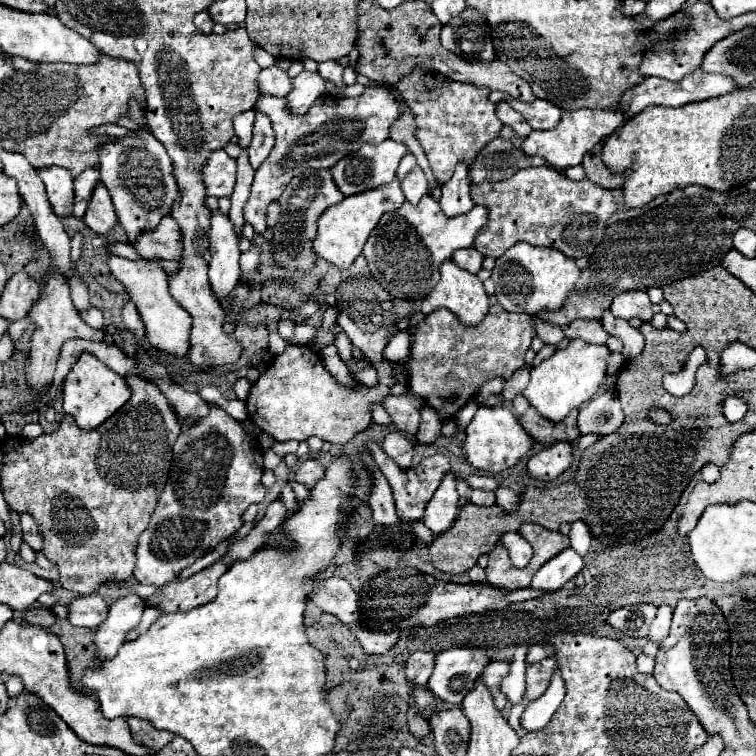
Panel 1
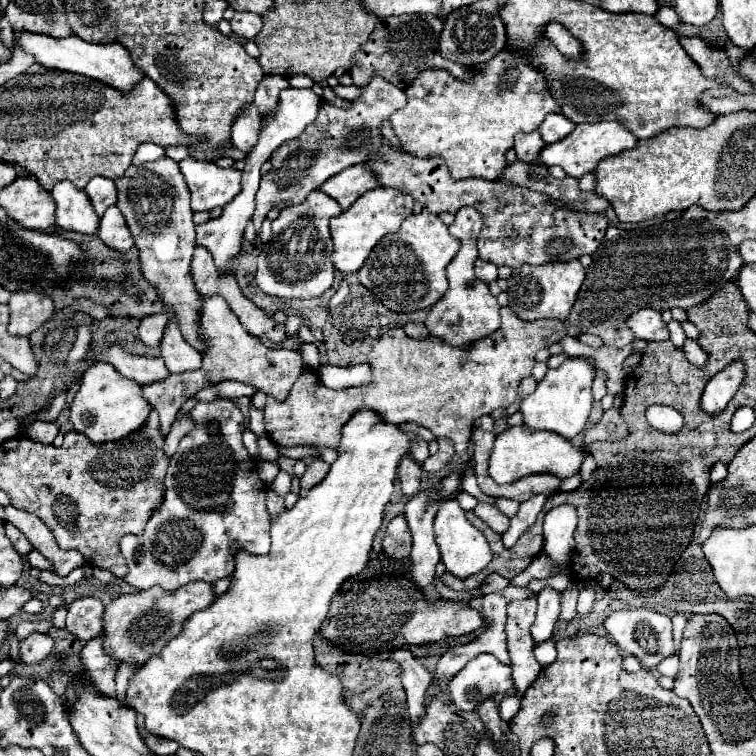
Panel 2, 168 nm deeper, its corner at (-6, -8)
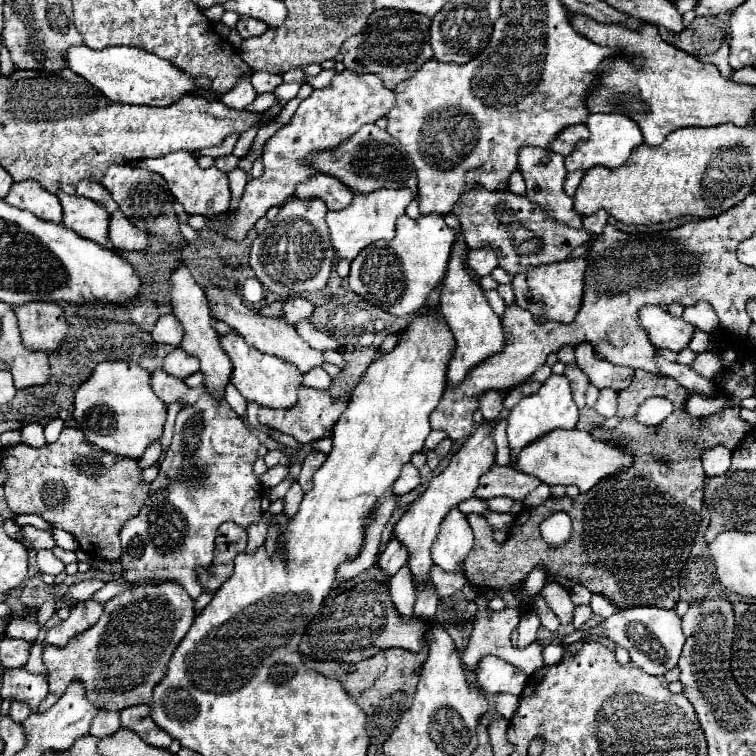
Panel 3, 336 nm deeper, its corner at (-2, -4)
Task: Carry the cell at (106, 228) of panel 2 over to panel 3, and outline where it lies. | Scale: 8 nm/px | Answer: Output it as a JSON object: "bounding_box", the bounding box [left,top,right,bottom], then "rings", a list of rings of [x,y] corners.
{"bounding_box":[109,211,149,251],"rings":[[[115,211],[111,215],[109,239],[117,251],[145,251],[149,247],[149,233],[133,227],[133,223],[129,223],[121,211]]]}

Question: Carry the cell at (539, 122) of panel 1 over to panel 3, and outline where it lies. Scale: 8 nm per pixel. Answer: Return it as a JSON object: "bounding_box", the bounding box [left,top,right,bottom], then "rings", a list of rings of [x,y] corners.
{"bounding_box":[551,125,589,157],"rings":[[[571,125],[569,129],[563,129],[563,131],[557,135],[557,139],[551,143],[551,149],[553,149],[555,153],[567,157],[567,155],[571,155],[571,153],[575,151],[575,147],[577,147],[581,141],[585,141],[585,139],[589,139],[589,129],[587,129],[585,125]]]}

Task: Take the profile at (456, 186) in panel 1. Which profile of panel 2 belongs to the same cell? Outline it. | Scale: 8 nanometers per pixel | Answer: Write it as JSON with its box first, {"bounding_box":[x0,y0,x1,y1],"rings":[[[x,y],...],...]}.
{"bounding_box":[425,207,499,347],"rings":[[[461,207],[457,211],[455,221],[449,225],[449,233],[461,241],[459,253],[453,257],[453,261],[447,267],[447,279],[449,279],[449,289],[445,295],[429,309],[425,325],[431,335],[437,335],[445,339],[449,345],[463,347],[469,345],[481,337],[491,335],[493,331],[499,329],[499,305],[497,299],[491,295],[489,285],[479,281],[473,275],[473,263],[477,259],[477,235],[481,233],[481,213],[473,207]]]}

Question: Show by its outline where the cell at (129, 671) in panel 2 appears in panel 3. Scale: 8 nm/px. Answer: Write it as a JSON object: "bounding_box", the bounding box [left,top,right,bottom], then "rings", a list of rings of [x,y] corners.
{"bounding_box":[89,709,120,738],"rings":[[[101,709],[92,720],[89,733],[95,737],[103,738],[115,733],[120,727],[119,711],[105,711]]]}

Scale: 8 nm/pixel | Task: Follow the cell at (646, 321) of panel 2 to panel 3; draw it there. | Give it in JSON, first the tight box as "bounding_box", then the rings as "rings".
{"bounding_box":[639,307,695,353],"rings":[[[643,307],[639,311],[639,317],[641,317],[645,331],[649,333],[651,343],[657,349],[665,347],[665,349],[679,353],[689,345],[693,333],[695,333],[693,323],[689,323],[681,317],[673,317],[661,307]]]}

